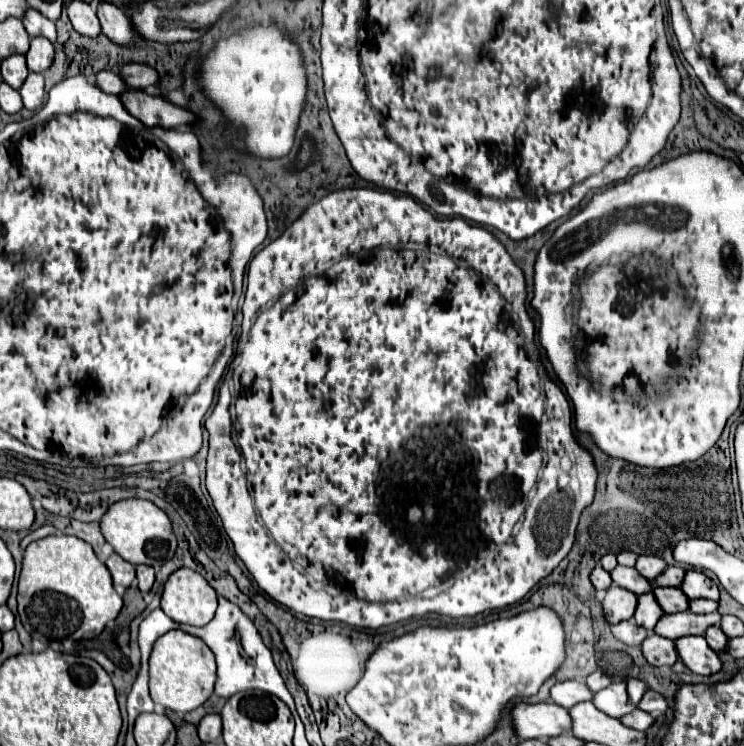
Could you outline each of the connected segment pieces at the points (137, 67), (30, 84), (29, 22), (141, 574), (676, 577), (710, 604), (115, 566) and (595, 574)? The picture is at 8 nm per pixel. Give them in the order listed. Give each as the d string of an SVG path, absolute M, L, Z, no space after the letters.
M127 64L127 66L123 66L121 76L125 78L125 82L127 82L129 88L143 90L143 88L149 88L149 86L159 84L157 70L145 66L145 64Z
M29 72L25 84L21 86L19 90L21 98L23 98L23 104L27 110L37 110L41 104L43 104L43 76L41 74L35 74L35 72Z
M29 8L25 18L23 18L25 30L29 32L29 36L43 36L51 42L57 40L57 32L55 32L55 24L51 20L47 20L43 14L39 14L37 10Z
M137 566L137 580L139 580L139 590L149 592L153 582L155 582L155 570L151 566Z
M669 566L661 576L657 576L657 580L653 580L653 586L679 586L683 582L685 570L679 566Z
M691 600L691 602L689 602L689 608L691 608L691 612L695 612L695 614L715 612L717 606L719 606L719 604L717 604L715 600Z
M111 554L105 560L105 566L109 568L115 586L125 586L125 588L131 586L133 578L135 578L135 566L133 564L129 564L127 560L123 560L119 554Z
M597 566L597 568L591 572L591 582L595 584L597 590L607 590L607 588L613 584L611 574L609 574L607 570L603 570L601 566Z

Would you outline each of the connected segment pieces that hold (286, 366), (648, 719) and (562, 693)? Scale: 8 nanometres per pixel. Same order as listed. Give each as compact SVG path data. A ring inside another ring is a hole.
M345 188L345 190L337 190L337 192L327 194L317 204L311 204L275 242L265 246L251 260L246 281L245 298L241 308L242 314L251 316L249 318L252 318L255 312L256 316L257 312L261 312L261 314L253 322L253 328L249 330L249 340L243 346L243 350L237 354L237 360L235 360L235 366L233 366L235 384L237 384L235 386L237 419L231 418L229 409L233 402L233 396L229 386L223 384L219 389L219 398L214 410L205 420L205 428L209 433L205 482L206 488L209 490L209 496L213 500L213 506L221 516L223 528L229 534L233 546L235 546L235 554L243 560L243 564L247 566L247 570L251 572L251 576L255 578L255 582L259 584L261 590L265 590L273 600L281 602L283 606L287 606L289 610L293 610L297 614L303 614L303 616L309 616L309 618L319 618L319 620L325 620L325 622L345 622L345 624L355 626L355 628L377 630L381 626L395 624L395 622L401 622L401 620L407 620L407 618L425 616L427 612L437 612L437 614L445 614L445 616L451 616L451 618L461 618L461 616L475 616L479 612L493 610L493 608L503 608L503 606L519 602L541 578L545 578L547 574L553 572L553 568L569 554L569 550L575 542L575 528L577 528L577 522L579 522L579 516L581 516L583 508L593 502L597 470L595 470L595 464L593 464L593 458L589 456L589 452L583 450L577 444L577 438L575 438L573 428L571 428L571 408L569 408L569 402L567 402L565 394L559 390L559 386L555 382L547 380L547 376L543 376L543 392L539 390L537 366L525 350L525 334L529 332L531 338L533 338L533 332L535 332L533 322L531 322L531 318L525 310L525 276L519 270L519 266L511 260L505 246L491 232L487 232L481 226L467 224L463 218L435 218L421 204L417 204L411 196L399 196L399 194L391 194L391 192L385 192L385 190L373 190L373 188ZM543 396L547 400L547 408L545 408L547 420L549 420L549 426L555 428L555 432L547 434L547 456L549 458L547 458L547 464L545 464L545 468L541 472L541 478L539 478L539 492L533 498L533 502L527 506L527 494L529 494L531 486L535 484L537 474L541 470L541 448L537 444L537 428L539 428L539 422L541 422L541 416L543 416ZM521 518L523 518L521 530L517 534L513 534L513 526Z
M633 710L627 716L623 716L621 720L623 720L625 726L635 728L635 730L647 730L655 722L655 718L649 712L643 712L643 710Z
M567 680L551 688L551 700L563 708L573 708L579 702L593 700L593 692L581 680Z

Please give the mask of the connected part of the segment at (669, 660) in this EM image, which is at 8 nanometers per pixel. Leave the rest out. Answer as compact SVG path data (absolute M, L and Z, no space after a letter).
M651 634L647 640L643 640L641 648L643 648L647 662L653 666L673 666L679 660L675 642L659 634Z

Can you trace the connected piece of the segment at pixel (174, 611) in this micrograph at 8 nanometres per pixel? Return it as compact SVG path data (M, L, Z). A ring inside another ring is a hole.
M179 568L165 582L161 610L179 624L205 626L217 610L217 592L191 568Z

